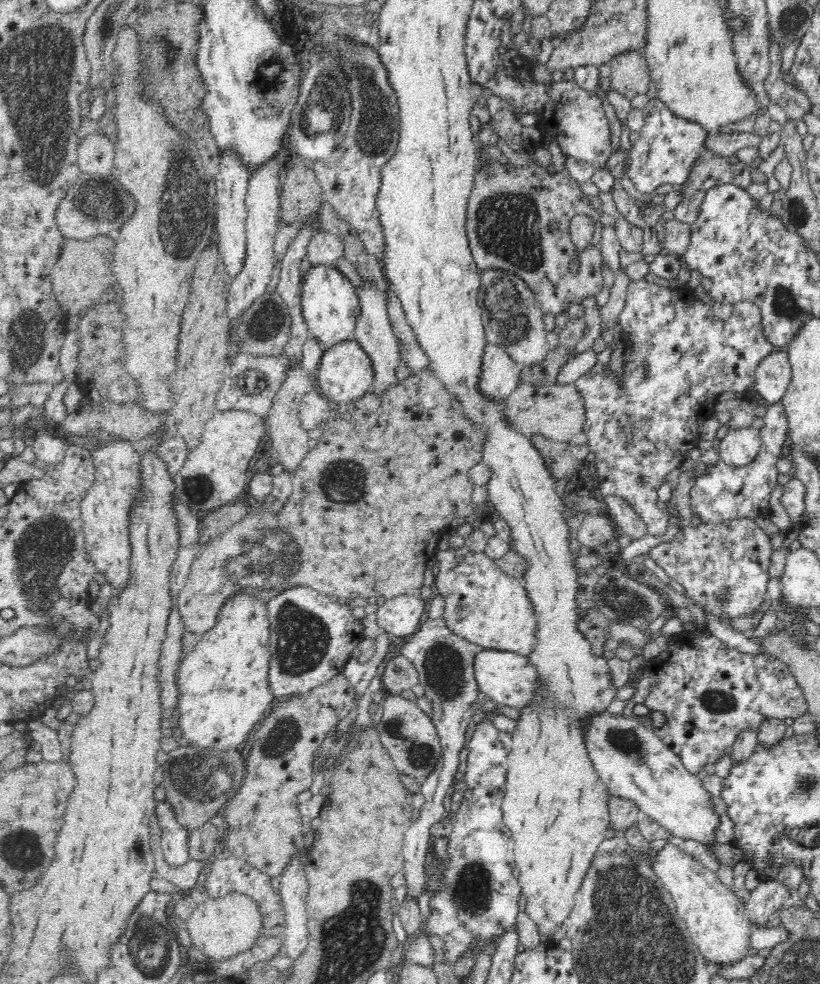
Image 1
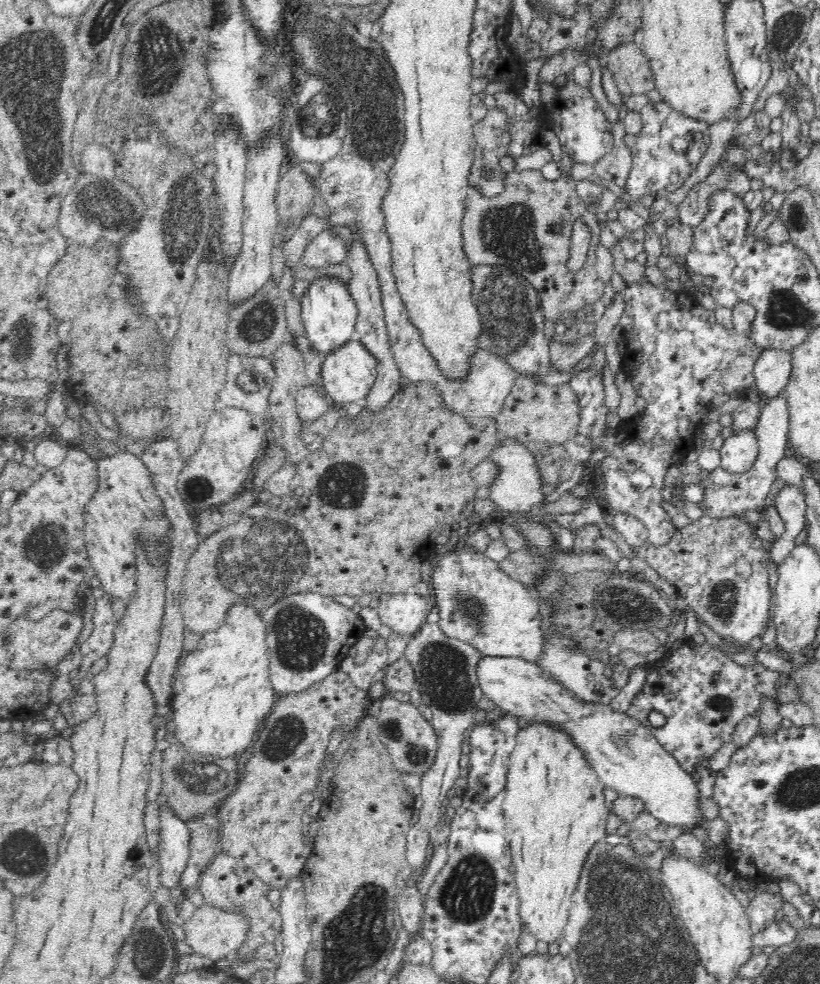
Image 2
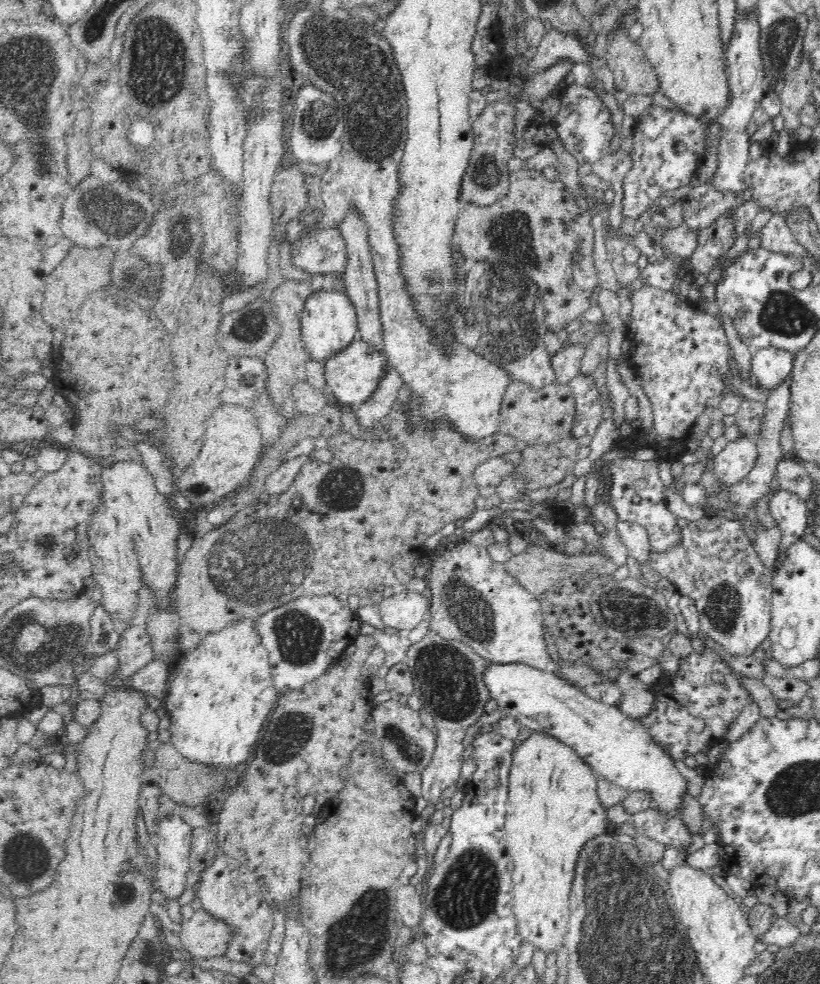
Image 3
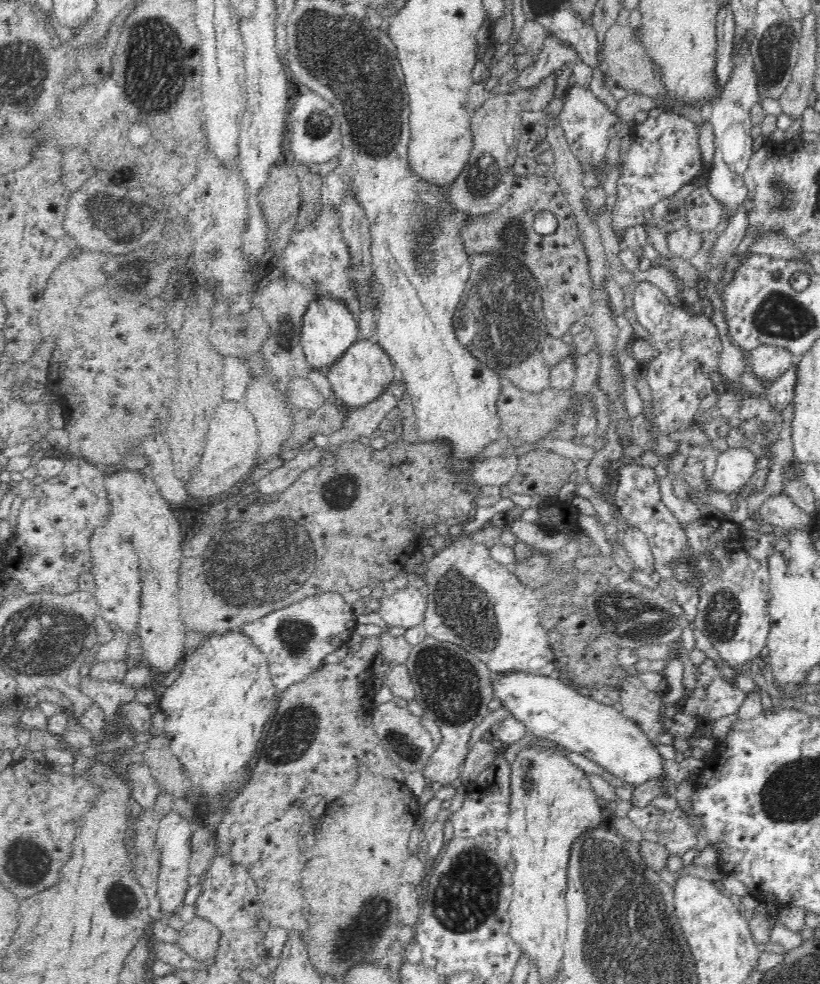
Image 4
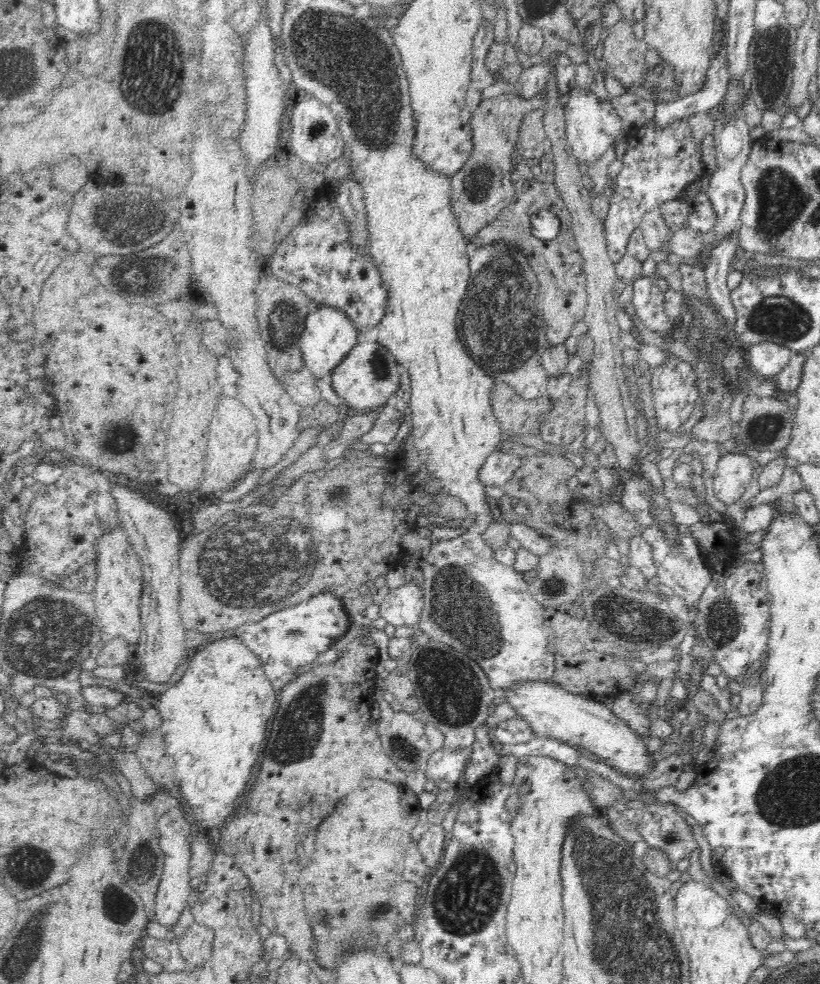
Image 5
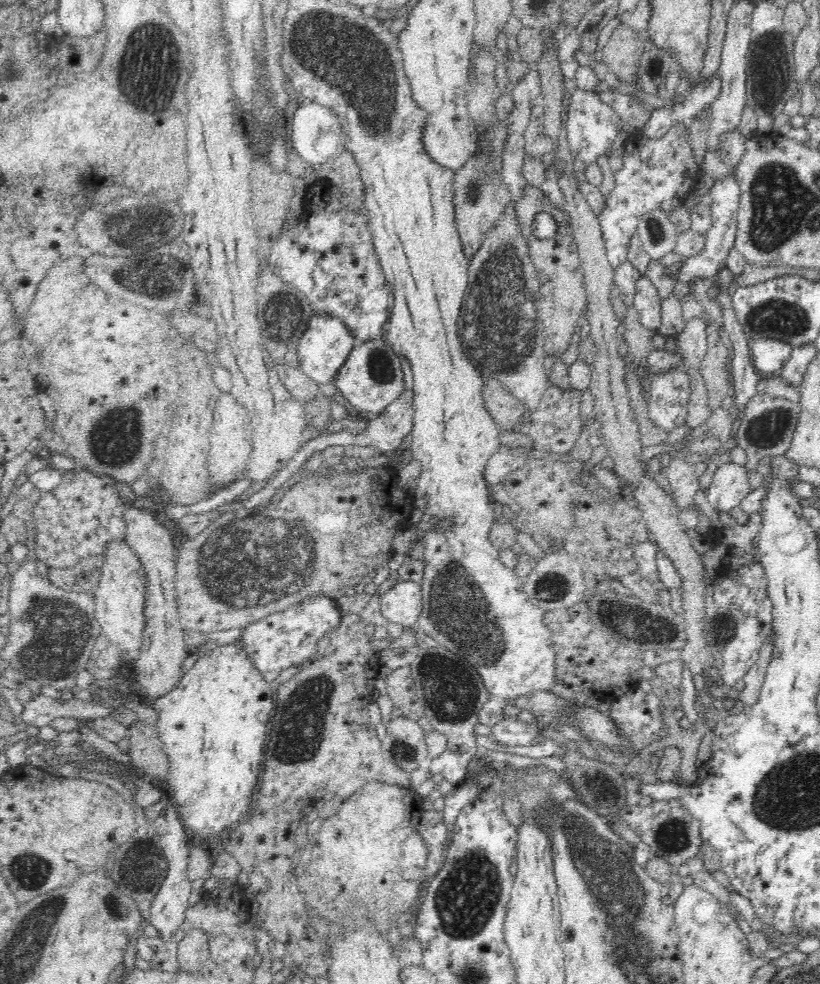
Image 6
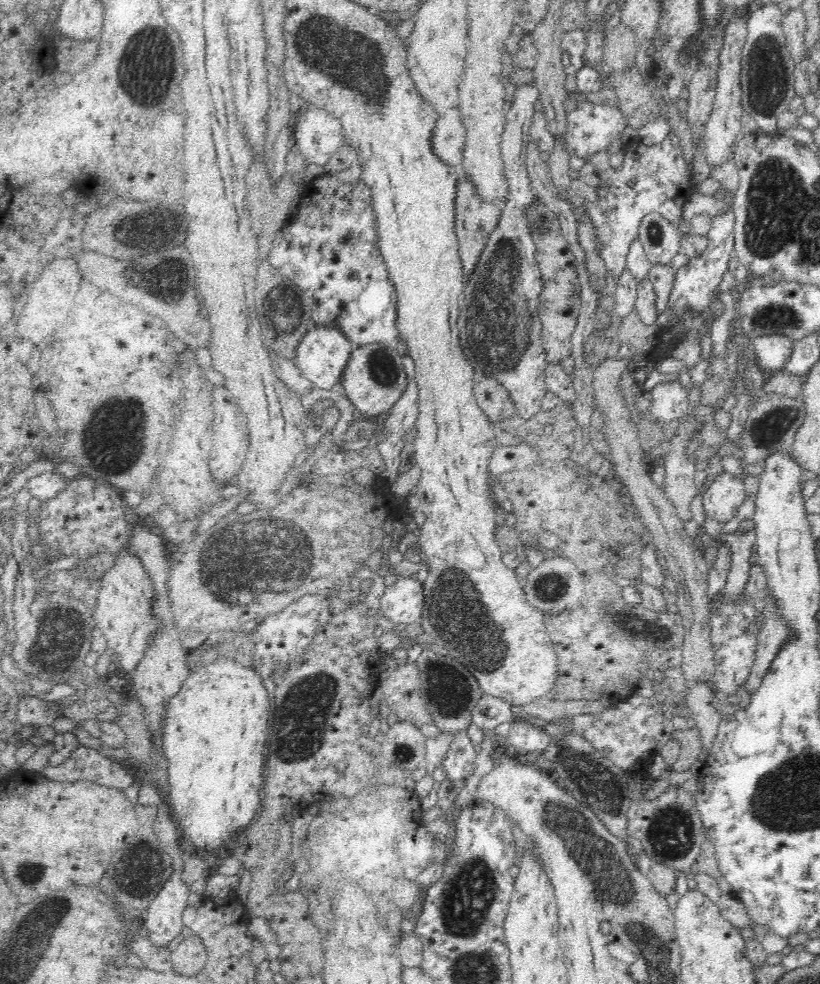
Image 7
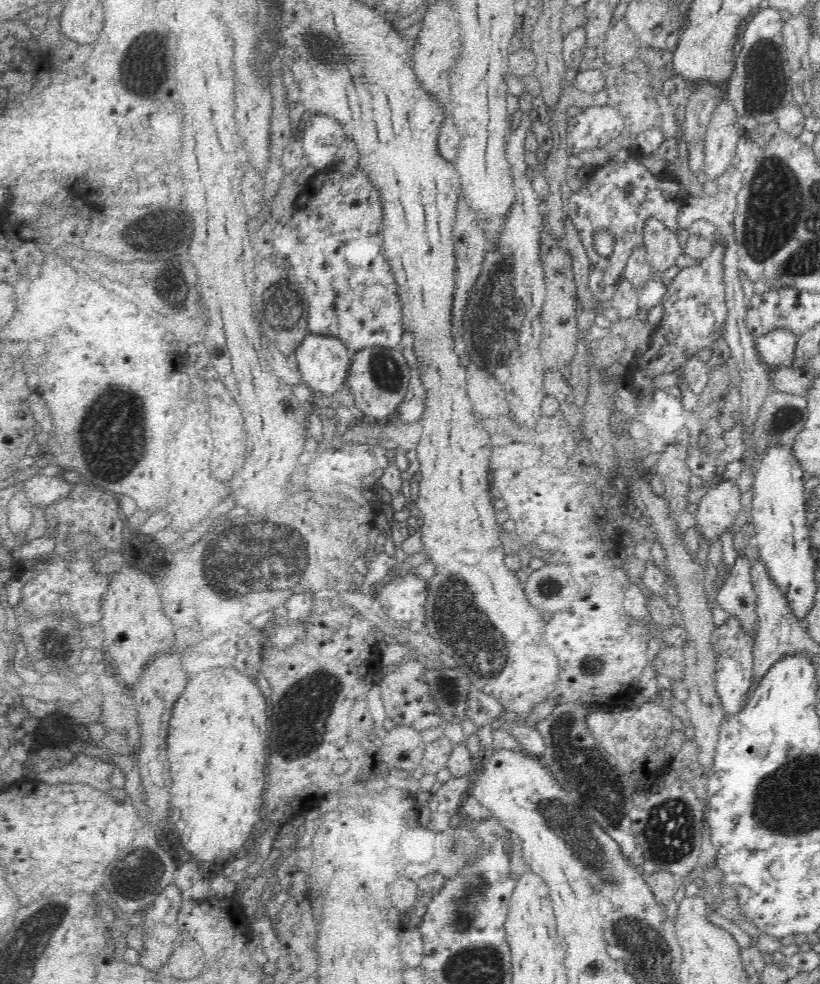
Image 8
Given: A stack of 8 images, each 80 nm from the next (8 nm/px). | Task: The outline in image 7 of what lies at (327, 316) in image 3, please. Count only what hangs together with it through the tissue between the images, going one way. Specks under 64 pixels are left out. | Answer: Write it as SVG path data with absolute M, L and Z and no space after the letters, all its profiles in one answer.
M316 325L308 329L297 344L294 352L295 363L302 370L303 376L310 380L314 387L324 392L334 393L339 390L341 378L350 360L352 350L350 341L337 328Z

